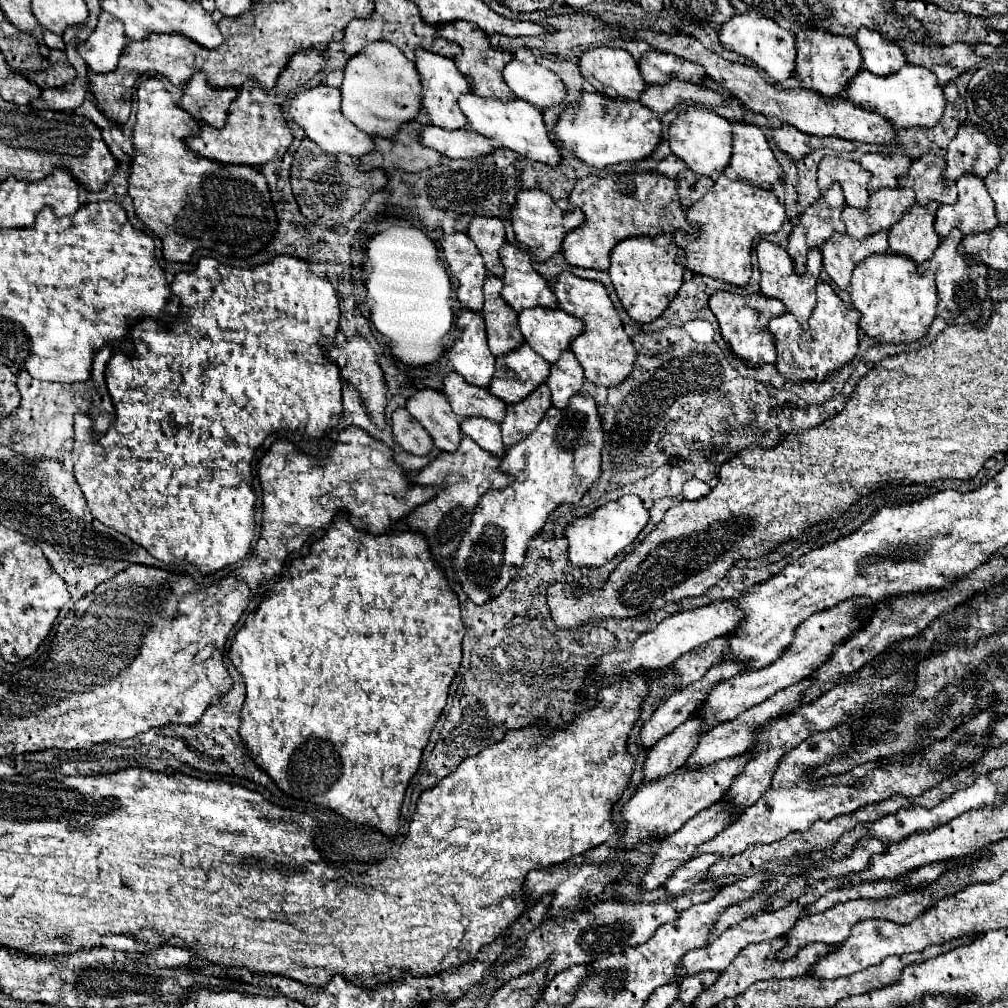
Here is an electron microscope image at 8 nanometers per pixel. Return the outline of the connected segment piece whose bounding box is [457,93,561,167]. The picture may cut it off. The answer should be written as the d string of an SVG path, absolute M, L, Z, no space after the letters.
M465 93L459 97L459 109L463 111L463 115L467 117L467 123L473 131L477 131L479 135L491 139L497 147L507 147L523 157L529 157L533 161L541 161L547 165L557 165L561 155L555 147L555 143L551 141L545 123L543 123L543 115L539 107L529 105L523 99L513 99L513 101L501 101L501 99L485 99L485 97L477 97L475 93Z

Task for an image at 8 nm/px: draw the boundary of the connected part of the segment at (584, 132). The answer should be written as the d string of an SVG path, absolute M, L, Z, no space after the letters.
M583 91L577 101L569 103L553 129L559 145L591 167L607 167L613 163L645 159L653 153L661 139L661 117L651 113L639 101L605 97L597 91Z

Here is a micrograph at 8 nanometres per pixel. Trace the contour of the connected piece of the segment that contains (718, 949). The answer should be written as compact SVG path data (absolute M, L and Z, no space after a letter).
M833 877L833 879L819 881L815 887L809 889L807 895L803 895L803 897L799 897L799 899L795 899L795 901L791 901L791 903L785 905L783 909L775 909L775 911L771 911L771 913L763 913L763 915L757 915L757 917L747 917L747 919L741 921L739 925L729 927L729 929L727 929L719 939L715 939L713 943L689 951L689 953L681 959L681 967L679 967L679 971L677 971L675 979L673 979L673 983L679 985L683 977L695 975L695 973L701 973L701 971L717 971L717 973L721 973L721 971L737 957L737 953L739 953L745 945L761 943L761 941L771 941L771 939L775 939L775 937L783 937L783 935L793 927L793 923L803 915L803 907L805 907L805 905L809 905L811 901L815 901L817 897L821 897L825 891L829 891L829 889L833 889L833 887L841 887L841 883L843 883L843 881L841 881L841 879L835 879L835 877Z

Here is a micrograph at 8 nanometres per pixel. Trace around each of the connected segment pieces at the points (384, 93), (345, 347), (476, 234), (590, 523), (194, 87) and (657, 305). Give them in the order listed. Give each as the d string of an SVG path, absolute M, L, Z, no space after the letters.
M373 41L347 61L345 79L341 85L341 113L345 119L349 119L361 131L365 131L369 135L393 137L393 133L399 129L401 123L415 119L419 107L421 107L421 81L419 81L419 73L415 69L415 63L409 61L389 41Z
M355 335L355 337L351 337L351 339L343 341L343 343L331 345L329 351L327 351L327 355L339 365L341 377L345 381L353 383L359 389L359 393L361 393L361 397L363 397L363 401L367 405L367 411L369 411L373 423L379 429L383 429L383 425L385 425L385 421L383 421L383 409L385 409L385 403L387 403L387 389L385 389L383 371L381 371L381 367L377 363L377 353L373 351L371 343L363 335Z
M475 215L469 223L467 235L475 241L479 253L483 255L487 271L503 275L503 265L501 265L501 259L499 259L499 247L505 241L503 221L499 217Z
M623 495L617 501L609 501L585 517L575 517L565 527L565 537L569 541L569 559L577 567L599 567L611 561L617 553L629 547L649 521L649 511L643 507L641 499L635 495Z
M195 73L195 77L191 77L191 81L185 85L185 93L179 105L197 121L205 121L213 127L223 127L229 103L235 97L237 91L233 87L215 89L209 85L203 73Z
M659 233L657 237L623 239L611 251L609 277L627 315L637 323L651 323L667 309L683 283L683 271L685 269L675 263L673 239L665 233Z

